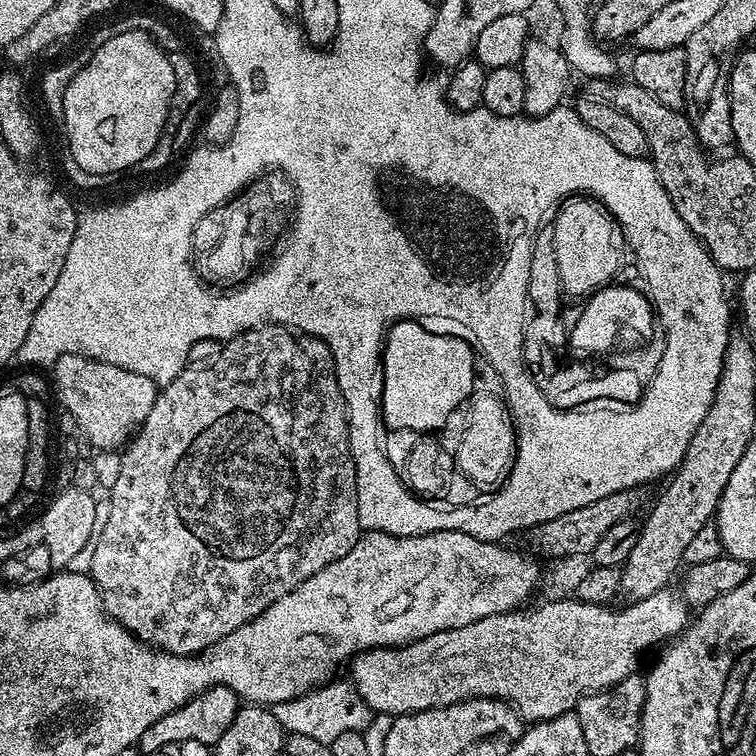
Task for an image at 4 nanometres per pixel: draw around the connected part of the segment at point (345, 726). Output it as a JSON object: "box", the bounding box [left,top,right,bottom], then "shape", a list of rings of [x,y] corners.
{"box":[273,681,374,745],"shape":[[[331,681],[320,688],[315,688],[296,699],[273,705],[273,712],[278,722],[287,733],[309,735],[318,742],[331,745],[343,731],[358,730],[364,732],[374,713],[369,705],[357,694],[355,687],[349,682]]]}

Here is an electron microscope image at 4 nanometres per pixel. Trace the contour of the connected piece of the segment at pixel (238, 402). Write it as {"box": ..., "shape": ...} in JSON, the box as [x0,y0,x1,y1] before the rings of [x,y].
{"box":[88,324,362,656],"shape":[[[264,324],[233,336],[221,348],[224,349],[220,357],[209,368],[185,367],[174,382],[157,391],[154,406],[150,406],[150,414],[146,414],[146,422],[136,429],[123,449],[119,477],[107,497],[110,518],[95,537],[94,558],[90,558],[88,567],[92,581],[100,591],[104,611],[123,628],[133,632],[142,643],[175,656],[195,656],[198,652],[205,652],[211,644],[226,638],[226,634],[249,624],[278,598],[306,582],[306,578],[342,558],[342,554],[350,554],[362,535],[346,402],[342,390],[338,390],[334,358],[326,342],[317,336],[306,336],[303,332],[285,328],[283,324]]]}

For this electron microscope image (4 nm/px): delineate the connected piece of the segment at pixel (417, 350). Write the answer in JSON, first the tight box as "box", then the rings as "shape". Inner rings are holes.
{"box":[380,316,477,434],"shape":[[[418,316],[410,320],[400,320],[386,333],[382,353],[382,371],[384,385],[380,399],[380,414],[385,425],[392,430],[412,430],[419,434],[432,434],[456,412],[460,403],[471,397],[474,391],[472,383],[476,380],[477,353],[470,330],[462,322],[454,322],[441,316]]]}

